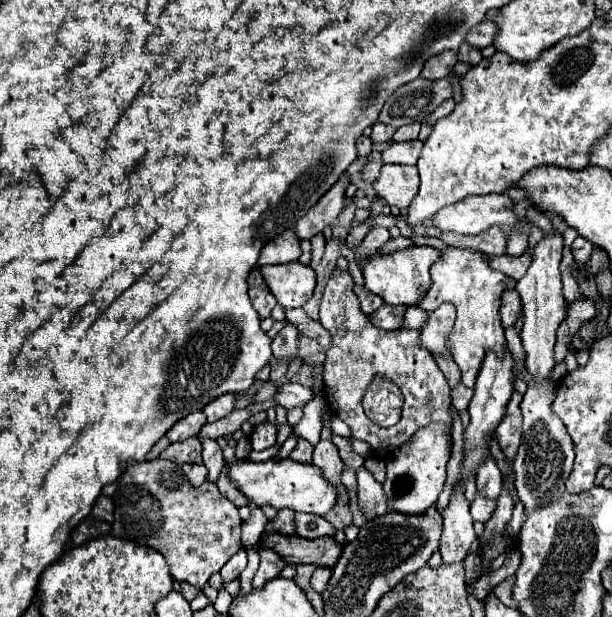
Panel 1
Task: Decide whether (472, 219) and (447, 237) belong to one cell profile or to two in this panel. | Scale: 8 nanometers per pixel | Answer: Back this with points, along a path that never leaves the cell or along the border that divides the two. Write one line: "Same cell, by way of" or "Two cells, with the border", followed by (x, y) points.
Two cells, with the border (442, 231), (477, 235), (485, 233), (485, 230), (496, 225), (502, 226), (502, 229), (507, 230)

